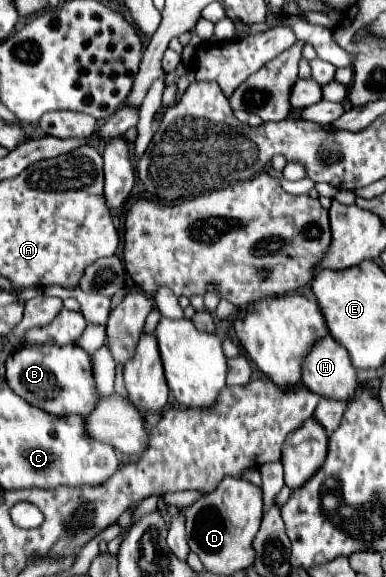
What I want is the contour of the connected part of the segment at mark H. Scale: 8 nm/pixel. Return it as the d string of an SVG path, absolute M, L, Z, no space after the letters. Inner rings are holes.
M330 335L312 345L312 351L302 363L302 383L322 397L354 397L358 387L356 369L350 363L348 351Z

